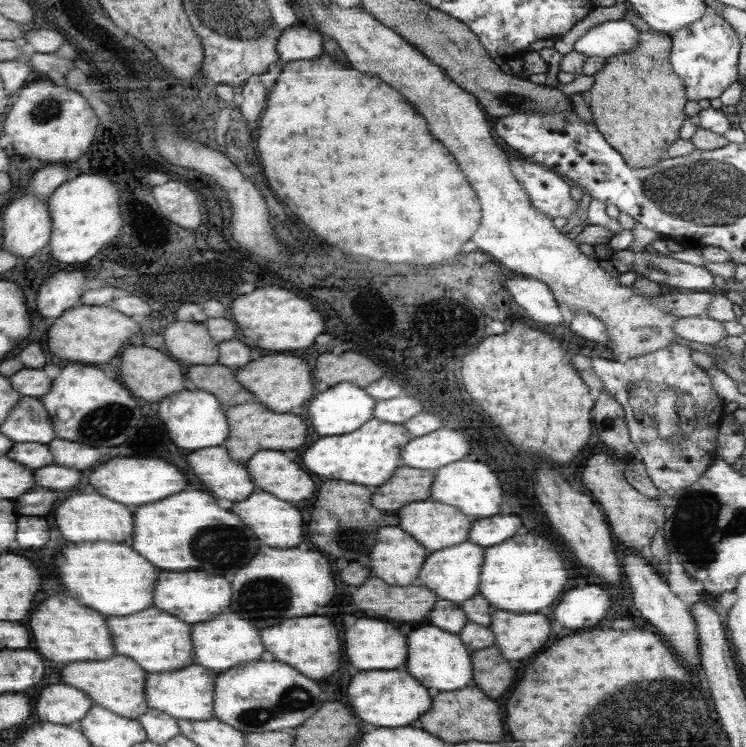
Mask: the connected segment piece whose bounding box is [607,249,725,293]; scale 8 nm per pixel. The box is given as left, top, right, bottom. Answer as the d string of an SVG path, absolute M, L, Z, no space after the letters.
M628 249L618 250L612 253L607 265L618 274L632 272L658 284L665 283L671 287L689 289L690 291L725 293L716 287L714 284L716 276L706 270L705 267L679 262L678 260L674 260L674 258L670 258L668 254L652 254L652 252L647 252L647 250L644 250L644 252L632 252L632 250Z

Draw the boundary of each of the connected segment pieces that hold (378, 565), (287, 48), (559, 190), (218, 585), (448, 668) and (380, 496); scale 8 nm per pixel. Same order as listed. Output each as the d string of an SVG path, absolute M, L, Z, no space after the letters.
M400 525L386 526L377 536L380 542L377 540L371 548L372 566L370 570L372 574L378 578L384 578L384 582L392 582L392 586L414 585L414 582L419 580L418 574L427 560L427 548Z
M304 24L289 26L283 30L278 40L278 53L281 60L312 60L325 52L324 36L316 30L309 30Z
M515 151L509 152L509 163L537 209L549 217L561 216L567 221L578 210L579 202L570 197L571 183L564 176L530 162Z
M160 572L160 610L184 618L184 622L206 622L216 614L222 614L224 608L232 604L232 584L222 576L212 576L204 572Z
M420 624L412 632L412 662L408 662L408 672L416 674L424 686L432 686L436 690L460 690L472 684L472 652L462 644L458 634L430 624Z
M400 468L400 474L376 490L376 506L380 510L399 510L408 502L420 502L432 498L435 471L418 468Z

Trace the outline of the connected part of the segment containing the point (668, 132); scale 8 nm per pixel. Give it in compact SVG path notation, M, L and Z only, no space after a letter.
M641 32L636 49L605 60L602 70L595 75L595 83L589 90L588 104L594 124L632 168L652 166L663 160L667 156L668 146L678 140L678 130L686 120L685 106L689 101L688 94L683 78L671 65L672 47L673 42L669 33Z

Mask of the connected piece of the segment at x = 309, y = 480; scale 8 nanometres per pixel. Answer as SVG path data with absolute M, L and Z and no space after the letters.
M260 450L246 466L266 492L280 494L280 498L288 498L288 502L312 498L316 492L314 478L298 462L278 450Z

